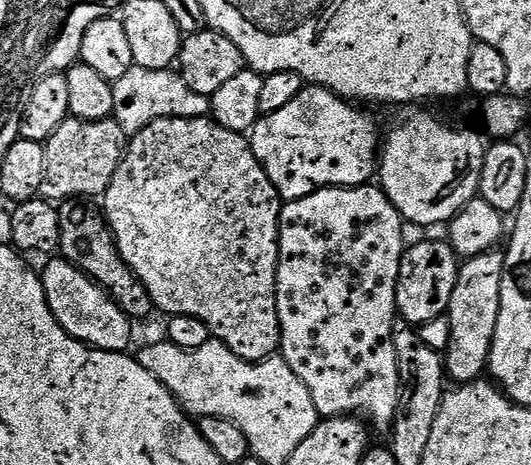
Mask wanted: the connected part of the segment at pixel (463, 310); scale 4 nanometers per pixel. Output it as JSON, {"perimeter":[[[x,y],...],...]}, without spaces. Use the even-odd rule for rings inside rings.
{"perimeter":[[[490,251],[468,258],[457,270],[455,295],[451,295],[449,321],[449,350],[444,350],[443,364],[448,376],[457,383],[472,383],[489,368],[489,356],[495,339],[495,327],[501,310],[501,288],[505,274],[505,255]]]}

